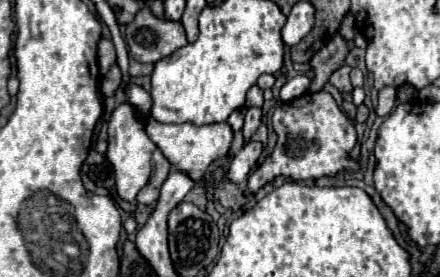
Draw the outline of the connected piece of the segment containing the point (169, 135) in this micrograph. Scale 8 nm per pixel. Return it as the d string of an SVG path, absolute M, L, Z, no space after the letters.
M149 120L145 128L147 128L149 138L167 156L171 166L175 166L181 172L187 172L193 182L199 182L199 178L203 176L203 172L207 170L211 162L227 156L233 142L233 128L227 122L193 126L193 124L163 124L157 120Z

